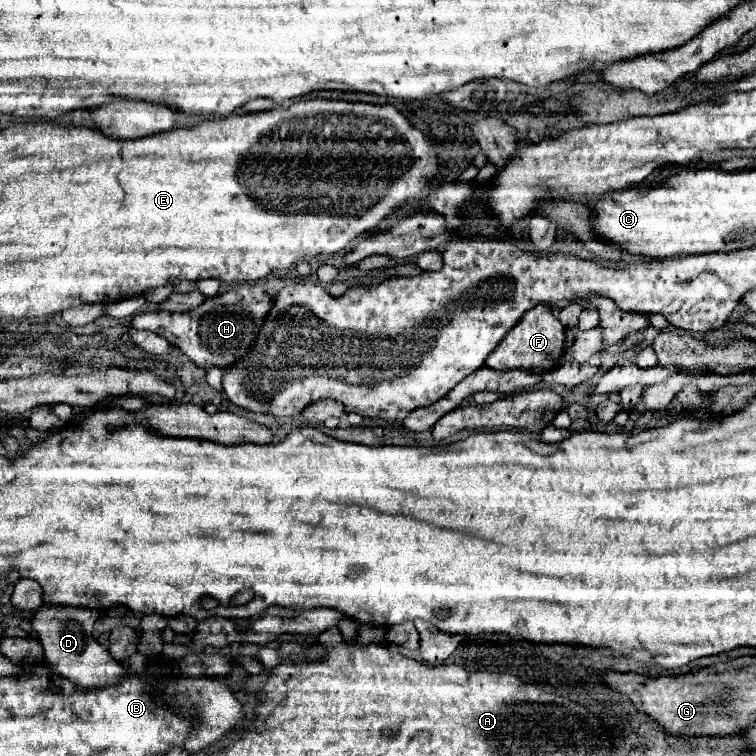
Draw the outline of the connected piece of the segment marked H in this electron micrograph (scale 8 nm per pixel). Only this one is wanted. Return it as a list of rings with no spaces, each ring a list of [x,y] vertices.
[[[242,284],[232,286],[230,290],[214,298],[208,298],[202,306],[190,312],[138,312],[132,316],[130,326],[164,336],[166,340],[170,340],[170,344],[178,346],[194,364],[202,366],[204,370],[208,370],[210,366],[228,368],[250,348],[258,334],[258,328],[262,326],[262,320],[270,312],[272,302],[274,298],[268,296],[262,288]]]

